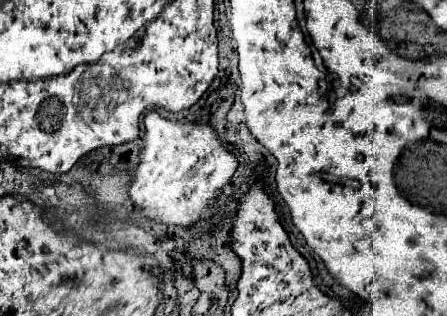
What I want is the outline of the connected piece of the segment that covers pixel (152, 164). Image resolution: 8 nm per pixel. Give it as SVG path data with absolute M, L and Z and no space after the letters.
M151 110L145 116L145 128L147 134L139 152L139 164L129 176L129 198L153 222L193 228L211 214L213 200L231 182L239 162L211 124L177 124Z

